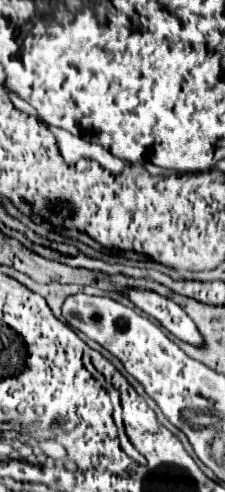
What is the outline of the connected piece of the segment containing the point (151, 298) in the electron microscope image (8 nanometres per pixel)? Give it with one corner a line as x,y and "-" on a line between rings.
130,289
126,291
128,299
140,307
144,313
148,313
152,319
156,319
166,331
170,331
176,339
194,345
194,347
204,347
204,339
200,331
196,329
194,321
184,313
184,309
174,303
172,299
160,297
154,291
138,291

